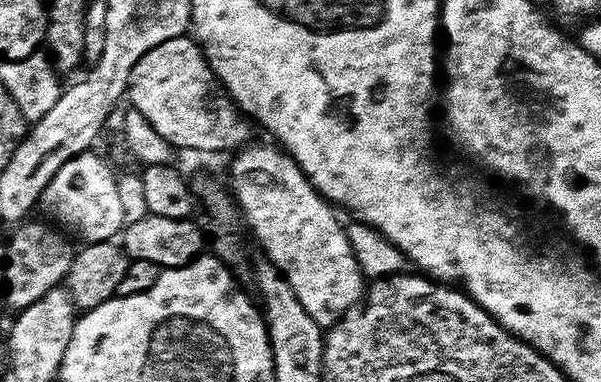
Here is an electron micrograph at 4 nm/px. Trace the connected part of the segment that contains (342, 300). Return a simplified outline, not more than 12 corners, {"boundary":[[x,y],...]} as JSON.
{"boundary":[[277,144],[228,188],[265,260],[323,327],[364,297],[343,222]]}

